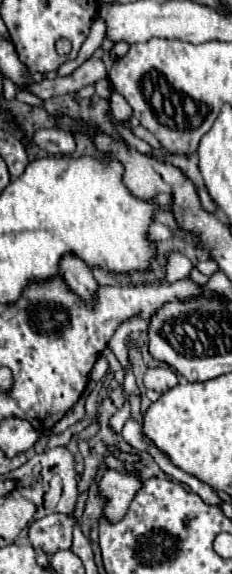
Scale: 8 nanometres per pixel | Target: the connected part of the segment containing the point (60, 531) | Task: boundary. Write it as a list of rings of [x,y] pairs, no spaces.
[[[80,493],[74,507],[74,515],[46,515],[36,519],[28,527],[28,539],[34,549],[42,549],[46,555],[52,555],[60,549],[70,549],[74,523],[80,521],[82,509],[86,503],[86,493]]]

